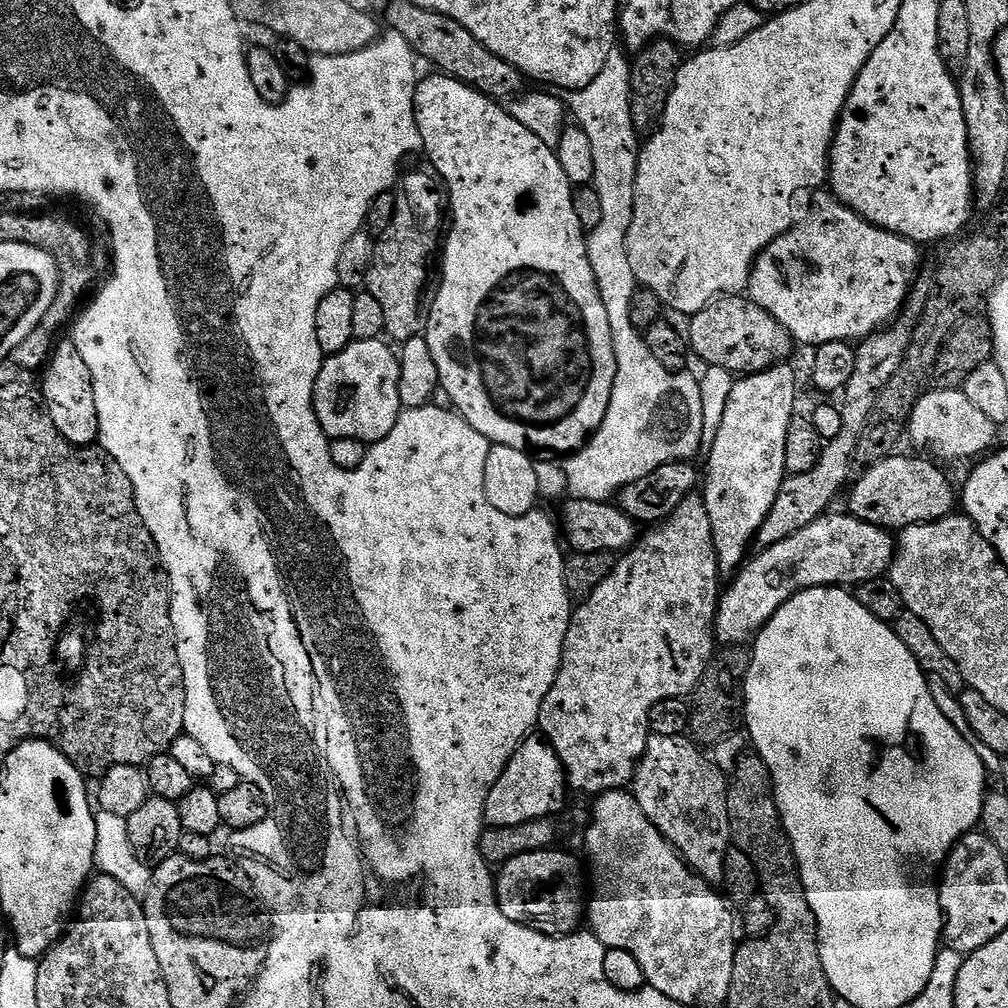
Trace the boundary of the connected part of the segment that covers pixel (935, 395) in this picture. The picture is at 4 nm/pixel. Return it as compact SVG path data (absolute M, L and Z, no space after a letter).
M943 386L937 389L937 392L925 391L913 406L906 425L907 439L912 439L918 447L925 448L929 457L940 462L968 460L971 456L983 457L993 447L991 444L996 440L998 426L970 403L970 398L966 398L963 390Z

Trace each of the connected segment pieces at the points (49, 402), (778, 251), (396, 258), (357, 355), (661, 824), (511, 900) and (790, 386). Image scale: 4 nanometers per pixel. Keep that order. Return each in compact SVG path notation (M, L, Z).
M71 338L61 339L55 345L42 375L44 375L42 403L58 434L62 434L66 442L79 448L95 445L100 434L100 423L94 402L94 386L86 361L82 359L82 354L78 354L78 346Z
M825 194L820 208L761 250L752 265L746 296L775 318L797 345L819 346L839 340L859 342L901 315L908 293L921 271L920 252L921 249L905 236L874 226L835 196Z
M408 172L399 177L395 185L396 205L390 226L379 233L374 250L374 262L368 271L366 290L374 294L382 306L386 326L384 331L389 341L403 342L421 335L428 327L428 309L432 307L432 297L438 287L438 265L442 260L442 237L446 232L446 196L435 175L424 172Z
M383 339L353 340L346 350L325 359L314 386L312 408L322 430L332 440L354 438L375 446L394 430L402 411L398 398L400 361L387 346Z
M649 735L644 757L636 765L636 775L632 778L630 791L638 806L642 806L642 814L646 814L653 826L671 842L688 867L707 884L720 886L724 882L724 855L732 844L728 817L729 777L699 751L703 752L687 735L674 738Z
M541 850L518 854L518 858L510 858L505 864L499 865L495 873L496 901L510 918L510 922L523 924L525 928L532 928L547 936L570 936L581 927L582 917L586 912L586 880L580 877L580 864L568 852L557 850Z
M776 364L765 372L754 372L736 380L734 390L730 390L730 402L726 402L722 426L718 426L718 438L714 438L714 446L706 454L708 473L702 476L702 495L706 514L710 514L716 557L724 574L735 573L745 563L748 547L753 547L754 537L786 479L786 430L797 411L796 372L790 365Z

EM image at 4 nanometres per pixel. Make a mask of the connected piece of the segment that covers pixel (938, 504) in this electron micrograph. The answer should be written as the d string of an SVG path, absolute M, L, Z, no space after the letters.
M897 454L887 456L886 459L878 461L877 464L869 464L863 469L864 473L860 477L855 477L851 485L848 496L847 511L859 518L862 522L873 524L879 528L889 530L903 530L914 526L915 524L929 524L935 520L941 520L947 516L953 515L958 508L958 492L952 489L952 484L948 481L948 476L943 472L939 463L931 459L923 458L919 460L916 456L903 456Z

